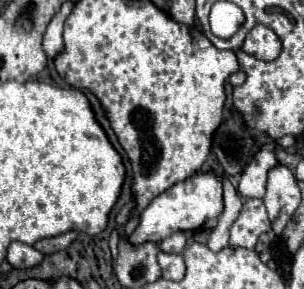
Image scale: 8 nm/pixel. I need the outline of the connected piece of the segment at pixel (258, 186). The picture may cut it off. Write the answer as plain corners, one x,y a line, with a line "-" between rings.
263,144
251,158
239,180
239,194
245,198
263,198
267,186
267,174
279,164
273,144

